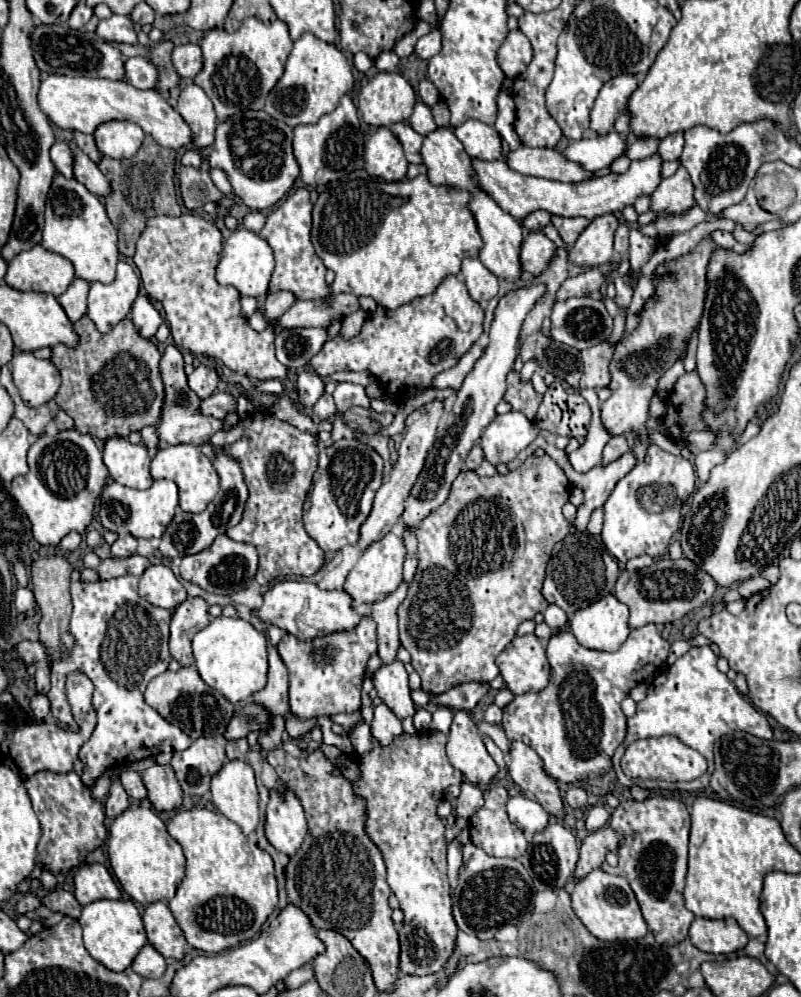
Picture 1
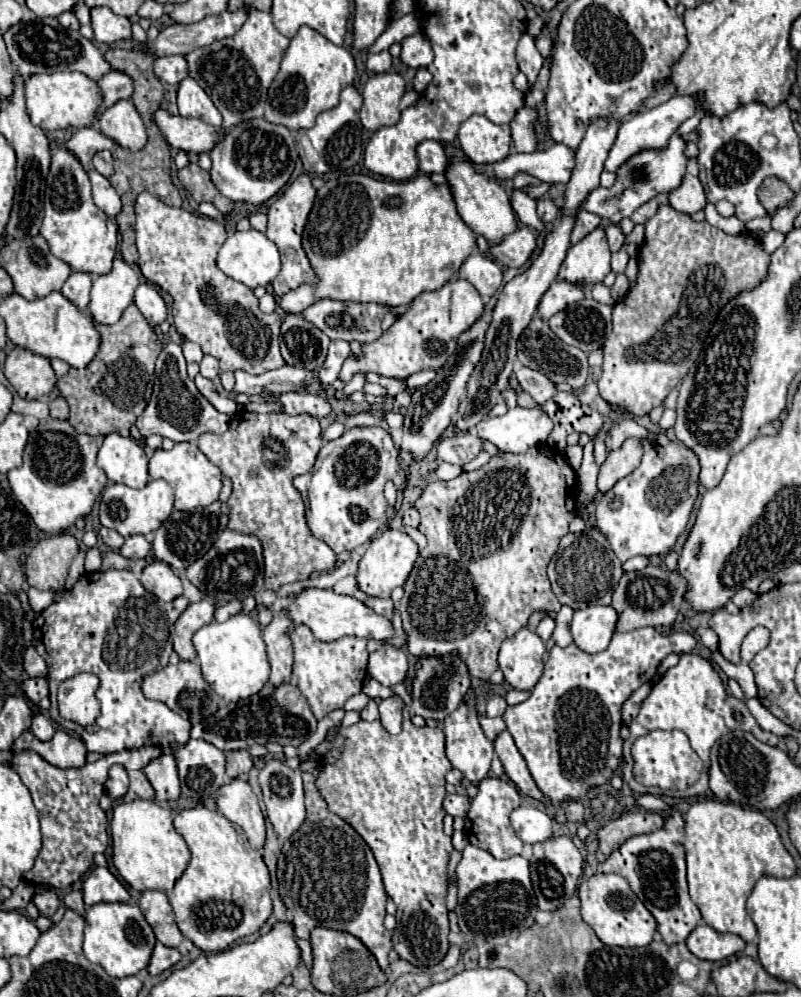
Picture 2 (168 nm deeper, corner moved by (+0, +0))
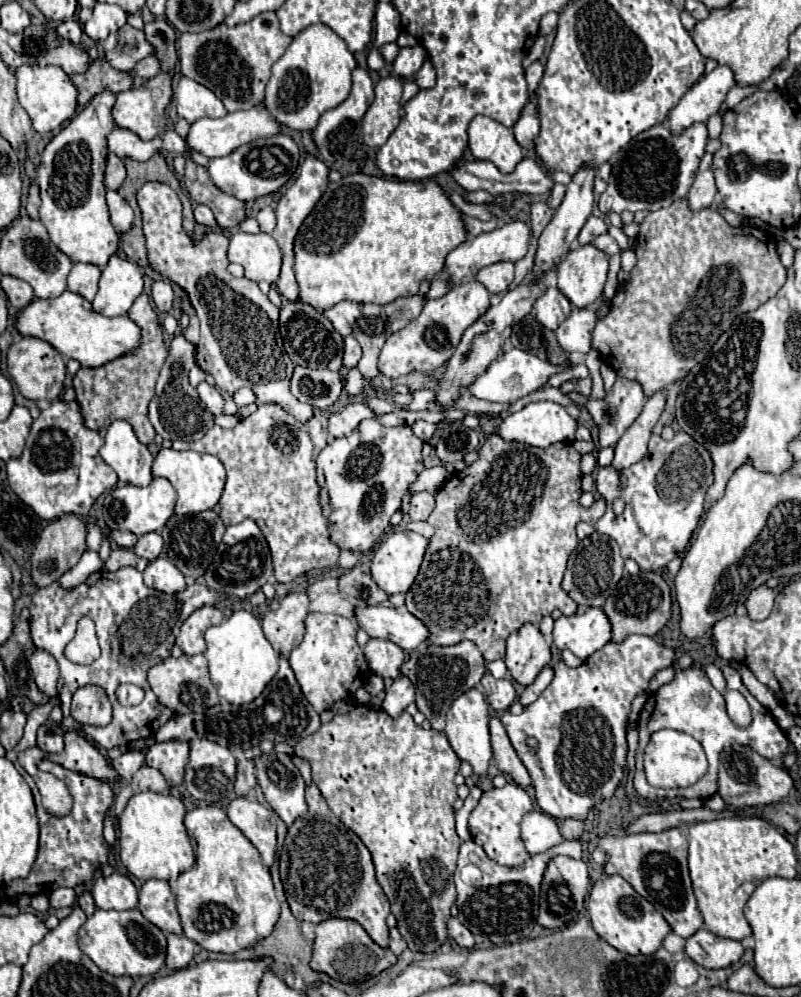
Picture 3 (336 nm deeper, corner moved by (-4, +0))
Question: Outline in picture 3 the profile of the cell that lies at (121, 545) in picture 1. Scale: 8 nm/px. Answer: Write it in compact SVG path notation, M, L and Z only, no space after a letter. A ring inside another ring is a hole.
M150 532L150 534L144 534L138 538L138 544L134 546L134 552L146 560L156 560L160 556L164 548L164 542L162 542L162 536L158 532Z

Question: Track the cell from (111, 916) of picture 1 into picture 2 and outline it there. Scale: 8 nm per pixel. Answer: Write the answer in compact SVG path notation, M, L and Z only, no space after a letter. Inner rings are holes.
M100 902L88 908L84 920L86 920L84 956L90 962L100 964L114 978L124 978L146 968L152 948L156 944L156 938L136 904Z

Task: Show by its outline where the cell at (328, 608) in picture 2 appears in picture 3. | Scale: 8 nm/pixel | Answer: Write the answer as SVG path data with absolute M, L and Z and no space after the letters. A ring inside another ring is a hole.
M366 606L356 610L358 626L372 638L384 638L398 644L402 650L412 652L424 644L430 636L428 628L410 612L398 612L396 608Z

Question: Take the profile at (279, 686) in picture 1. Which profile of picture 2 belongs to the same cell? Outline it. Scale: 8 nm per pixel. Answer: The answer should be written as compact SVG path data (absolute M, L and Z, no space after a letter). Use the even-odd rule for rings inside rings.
M280 610L264 628L264 642L270 658L270 684L274 684L274 688L290 682L292 676L292 644L288 638L288 630L292 626L288 612Z

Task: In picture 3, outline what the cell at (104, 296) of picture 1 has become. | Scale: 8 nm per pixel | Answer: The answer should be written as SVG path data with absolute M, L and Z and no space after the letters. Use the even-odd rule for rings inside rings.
M114 254L106 264L106 272L102 270L100 290L92 308L104 316L122 316L142 294L142 286L144 280L140 266Z

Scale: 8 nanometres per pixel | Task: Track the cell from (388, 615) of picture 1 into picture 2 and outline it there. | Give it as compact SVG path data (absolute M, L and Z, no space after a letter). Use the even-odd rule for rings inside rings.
M356 590L354 592L354 596L360 600L360 602L364 602L368 608L372 608L374 612L378 612L380 616L386 616L388 620L392 620L394 618L394 602L388 598L388 600L382 600L382 598L374 598L374 596L366 596L364 592L360 592L360 590Z

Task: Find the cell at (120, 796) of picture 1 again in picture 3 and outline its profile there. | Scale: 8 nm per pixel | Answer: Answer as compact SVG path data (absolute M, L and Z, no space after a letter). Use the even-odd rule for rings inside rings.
M124 750L124 754L112 762L112 766L116 768L116 772L124 782L128 782L142 764L144 764L144 752L140 750Z

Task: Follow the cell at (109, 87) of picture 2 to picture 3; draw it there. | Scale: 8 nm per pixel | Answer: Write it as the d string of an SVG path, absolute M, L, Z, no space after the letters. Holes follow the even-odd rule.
M110 90L100 92L92 102L76 114L60 134L56 134L36 170L40 188L40 220L44 222L50 240L74 262L88 262L100 268L118 250L118 234L110 224L108 206L104 200L104 170L106 170L106 136L114 128L112 106L116 96Z

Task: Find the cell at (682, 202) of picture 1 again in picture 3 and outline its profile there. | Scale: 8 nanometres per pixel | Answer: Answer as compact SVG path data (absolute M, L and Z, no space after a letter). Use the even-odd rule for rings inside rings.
M706 152L700 162L696 180L688 192L688 202L692 210L704 210L714 204L714 198L716 198L716 184L712 174L712 154Z

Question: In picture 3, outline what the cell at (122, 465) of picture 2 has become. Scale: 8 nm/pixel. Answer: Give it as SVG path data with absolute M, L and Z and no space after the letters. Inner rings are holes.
M114 420L106 428L106 444L100 454L108 466L114 468L118 480L134 486L148 486L152 482L152 454L136 438L126 420Z

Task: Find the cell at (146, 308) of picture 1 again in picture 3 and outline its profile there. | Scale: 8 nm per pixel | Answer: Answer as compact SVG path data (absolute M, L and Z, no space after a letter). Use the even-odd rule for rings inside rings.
M158 280L152 284L152 300L160 312L168 312L174 302L174 292L168 280Z

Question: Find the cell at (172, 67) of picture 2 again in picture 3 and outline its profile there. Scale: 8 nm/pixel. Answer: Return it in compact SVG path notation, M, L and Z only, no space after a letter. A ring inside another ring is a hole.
M148 56L146 60L140 60L136 66L134 66L134 74L140 76L140 78L152 78L160 72L160 62L154 58L154 56Z

